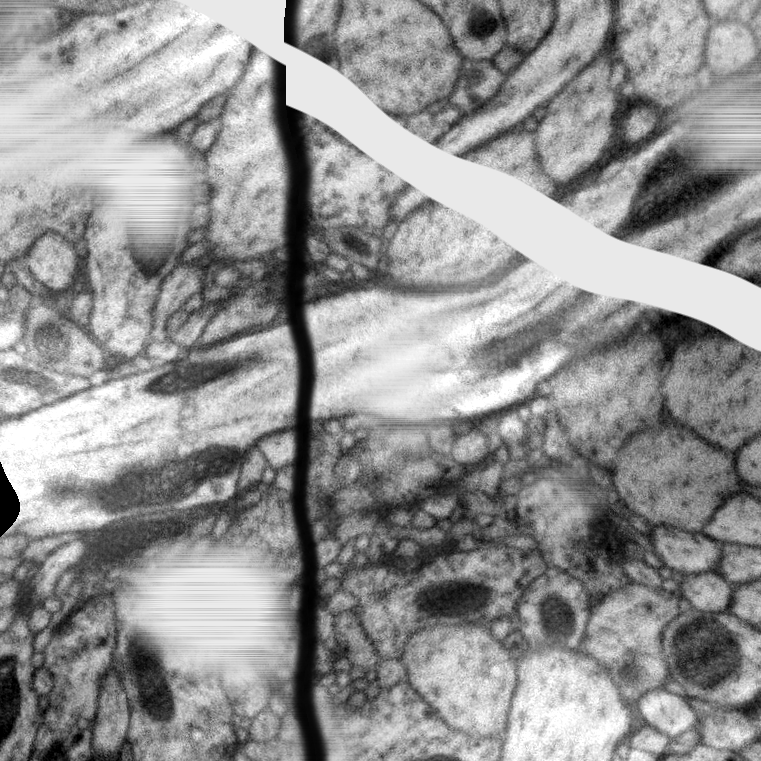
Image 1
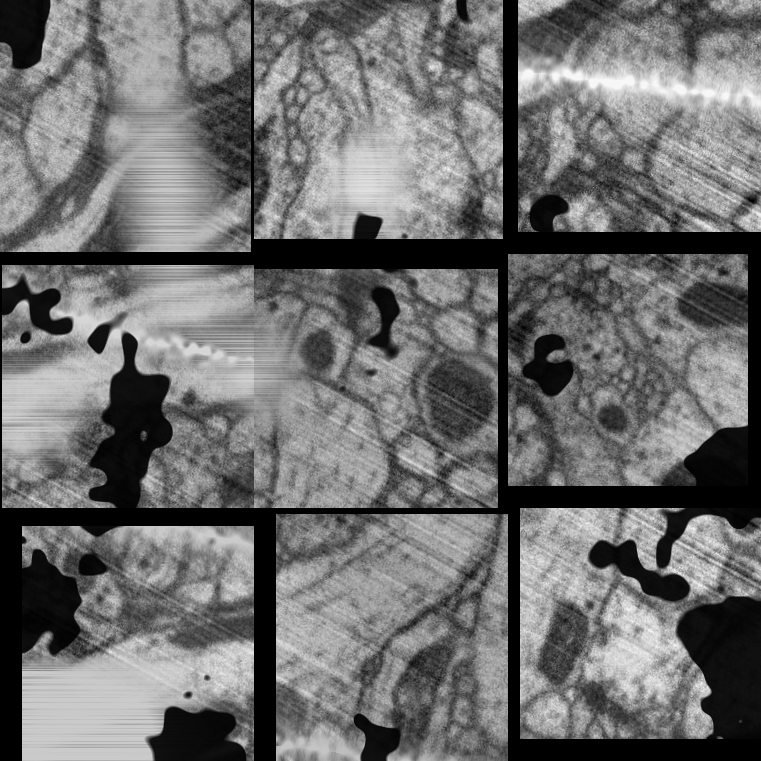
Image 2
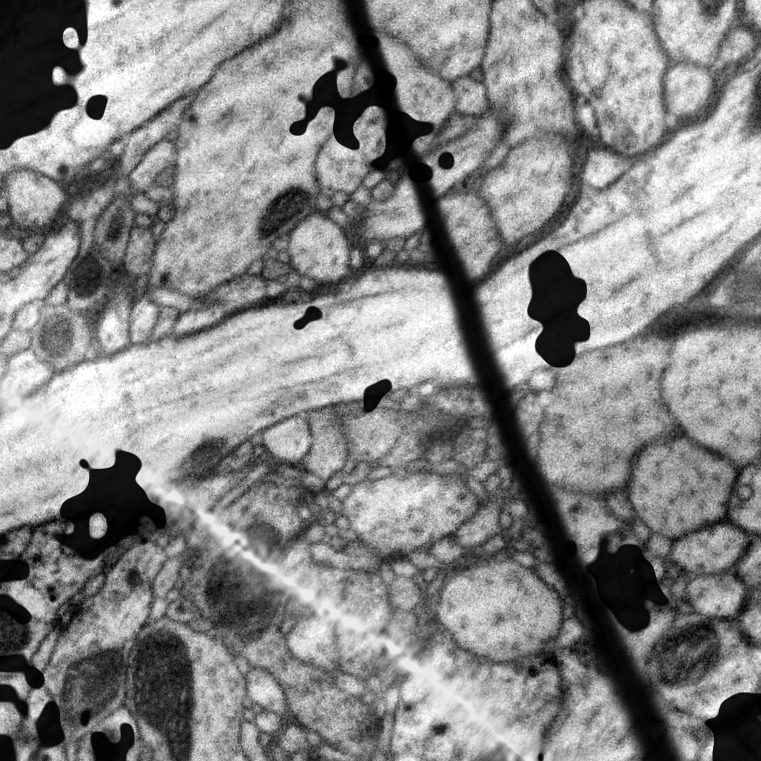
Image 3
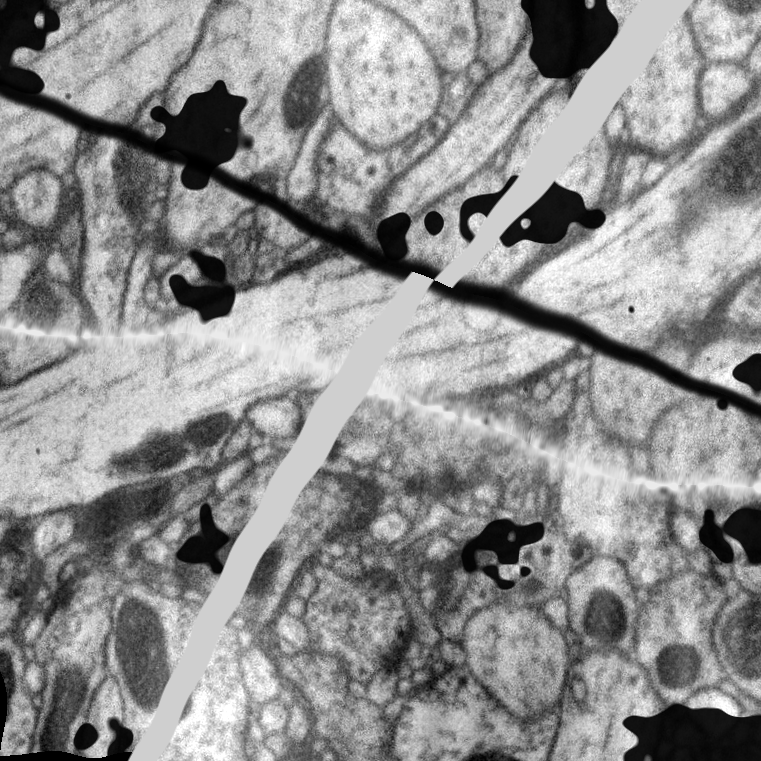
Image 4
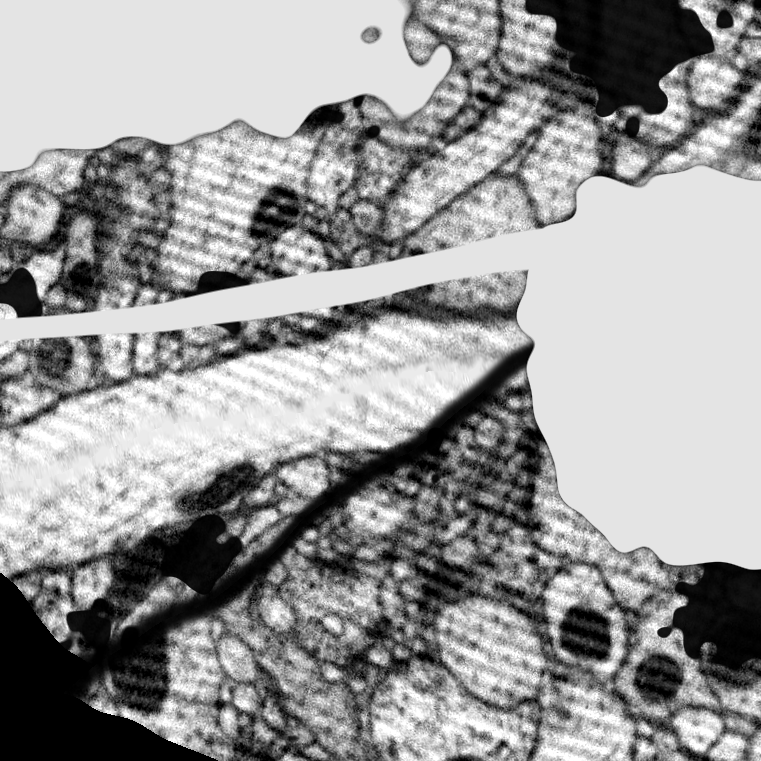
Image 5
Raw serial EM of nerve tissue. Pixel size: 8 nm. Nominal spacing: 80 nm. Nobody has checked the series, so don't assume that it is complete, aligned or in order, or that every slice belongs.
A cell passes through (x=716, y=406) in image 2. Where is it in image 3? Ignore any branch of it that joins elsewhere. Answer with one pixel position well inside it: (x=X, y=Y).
(x=505, y=612)

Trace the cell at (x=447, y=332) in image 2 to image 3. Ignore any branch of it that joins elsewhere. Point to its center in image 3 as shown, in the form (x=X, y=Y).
(x=721, y=595)

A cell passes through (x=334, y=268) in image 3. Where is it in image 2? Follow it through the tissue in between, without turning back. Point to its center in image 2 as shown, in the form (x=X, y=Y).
(x=550, y=715)

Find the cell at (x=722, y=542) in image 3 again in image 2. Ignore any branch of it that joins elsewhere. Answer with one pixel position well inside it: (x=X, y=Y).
(x=442, y=282)

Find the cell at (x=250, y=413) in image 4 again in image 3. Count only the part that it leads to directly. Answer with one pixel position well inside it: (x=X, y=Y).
(x=289, y=440)

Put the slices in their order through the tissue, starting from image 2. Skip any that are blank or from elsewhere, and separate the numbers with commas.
2, 1, 4, 5, 3

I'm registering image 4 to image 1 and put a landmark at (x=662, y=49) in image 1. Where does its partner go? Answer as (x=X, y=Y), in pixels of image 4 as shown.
(x=661, y=83)

